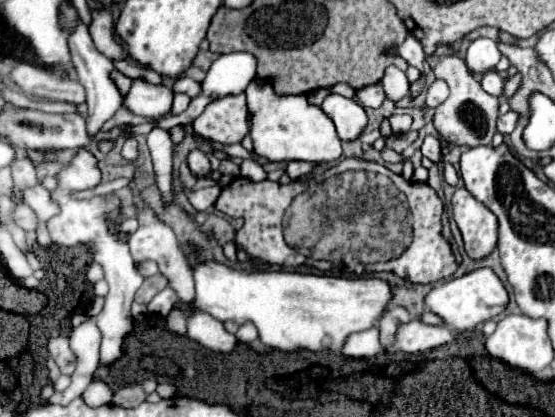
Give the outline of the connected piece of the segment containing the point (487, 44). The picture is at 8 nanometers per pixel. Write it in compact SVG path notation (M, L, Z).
M475 39L465 55L465 63L469 67L469 71L473 71L475 75L483 75L487 71L493 71L495 65L499 63L501 53L497 49L497 43L491 39Z

